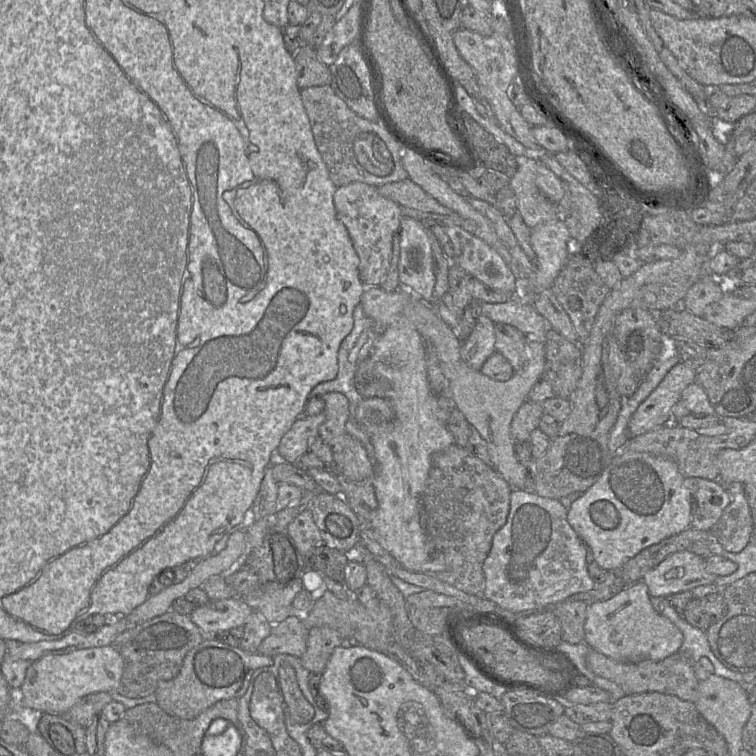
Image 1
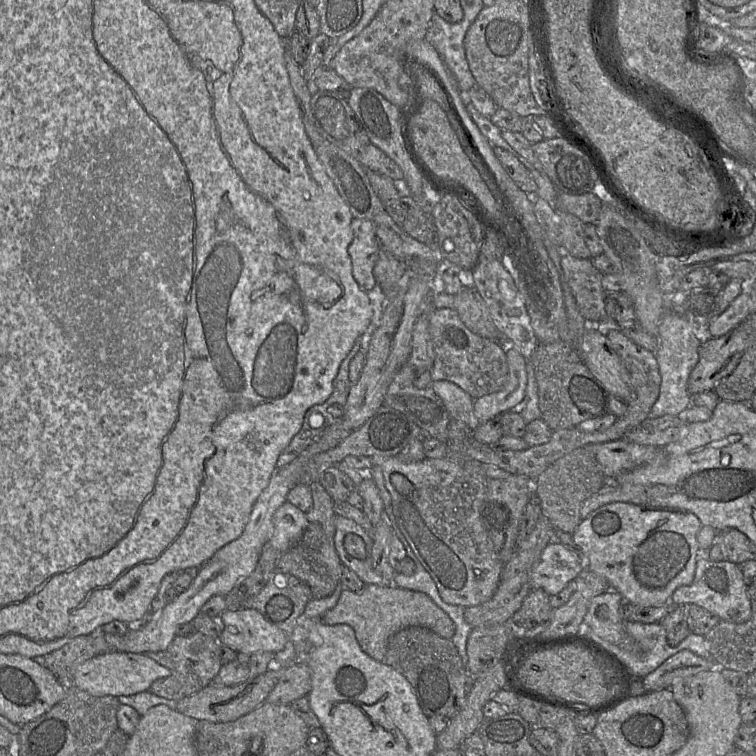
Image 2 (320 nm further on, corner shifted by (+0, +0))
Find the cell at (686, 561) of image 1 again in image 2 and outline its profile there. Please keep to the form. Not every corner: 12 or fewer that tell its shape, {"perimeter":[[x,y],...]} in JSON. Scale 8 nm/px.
{"perimeter":[[702,554],[692,583],[672,605],[696,604],[720,620],[747,622],[748,581],[740,565]]}

